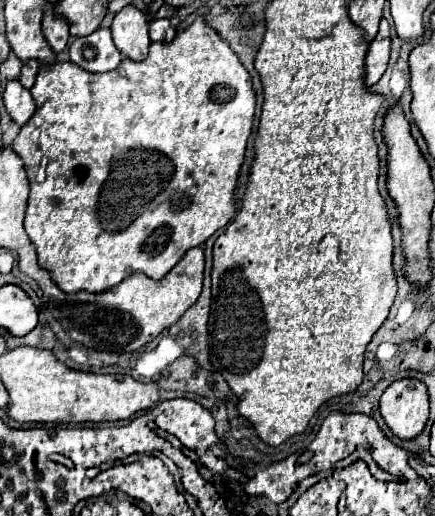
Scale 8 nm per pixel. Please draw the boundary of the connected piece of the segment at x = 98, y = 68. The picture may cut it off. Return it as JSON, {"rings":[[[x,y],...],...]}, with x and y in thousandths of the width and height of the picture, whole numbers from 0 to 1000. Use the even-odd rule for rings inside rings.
{"rings":[[[225,54],[207,70],[166,81],[161,116],[202,140],[253,140],[271,132],[280,105],[262,89],[253,58]]]}

